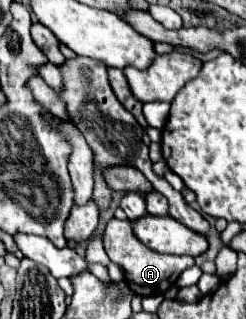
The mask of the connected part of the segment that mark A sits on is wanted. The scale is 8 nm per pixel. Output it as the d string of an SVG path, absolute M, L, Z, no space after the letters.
M111 219L105 227L103 233L103 245L105 245L105 253L109 255L109 259L117 265L121 265L121 269L125 271L125 281L129 283L131 291L135 295L163 295L169 287L173 287L179 279L179 275L189 269L191 265L195 265L193 257L175 257L175 255L161 255L151 251L147 245L143 245L133 229L131 229L131 221L129 219Z

